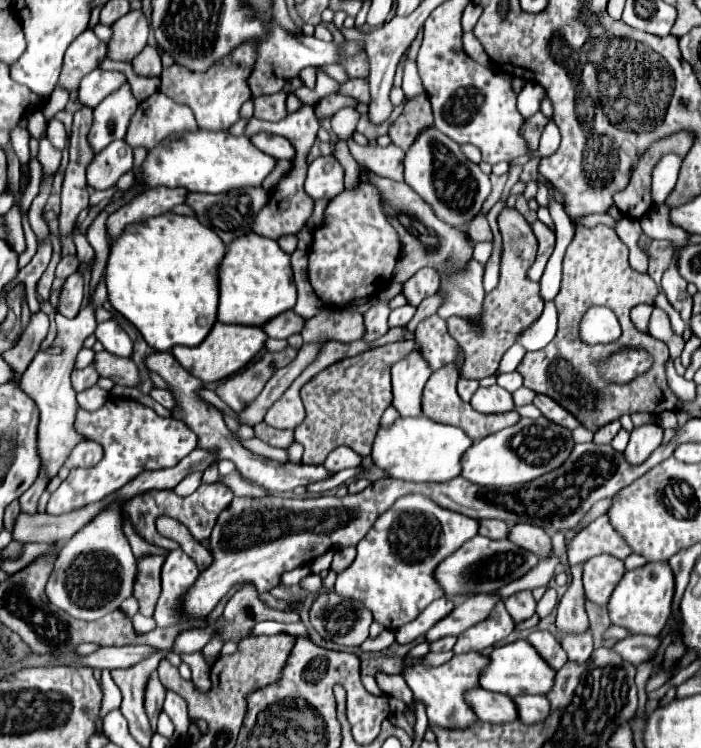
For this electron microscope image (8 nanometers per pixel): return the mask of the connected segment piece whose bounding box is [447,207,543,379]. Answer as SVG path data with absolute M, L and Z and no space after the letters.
M505 207L497 215L499 233L503 237L503 257L501 257L501 281L499 285L485 295L483 317L479 321L479 333L473 333L471 325L459 317L447 319L451 337L465 349L465 365L463 377L467 379L483 379L495 373L505 351L517 341L517 337L529 329L529 325L541 315L541 295L539 283L531 283L527 279L527 271L535 261L537 239L531 231L531 225L515 211Z

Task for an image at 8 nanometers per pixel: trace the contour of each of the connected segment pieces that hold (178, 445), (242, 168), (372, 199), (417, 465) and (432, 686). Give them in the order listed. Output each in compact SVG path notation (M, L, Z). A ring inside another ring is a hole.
M107 399L103 407L93 413L79 407L75 423L91 425L85 435L87 439L93 439L103 447L103 459L91 469L73 469L69 473L69 477L59 485L57 491L51 493L47 501L45 511L49 515L69 513L83 505L101 501L145 469L175 467L185 455L189 455L197 447L197 435L183 421L159 417L151 407L145 407L133 399ZM123 425L127 425L127 431L123 431Z
M195 129L195 131L185 131L177 137L165 139L161 145L157 145L153 151L149 151L147 159L143 161L141 167L133 169L133 175L135 175L133 187L121 199L111 201L86 231L87 240L98 255L91 272L89 302L93 300L95 288L106 267L110 246L107 241L105 224L113 211L127 205L133 197L153 189L153 187L161 187L161 185L163 187L183 187L187 191L197 191L197 193L223 193L223 191L239 189L239 187L259 187L263 183L263 179L273 171L273 167L275 167L275 159L269 157L267 153L261 153L245 135L235 137L229 131L209 133L205 129Z
M367 169L361 171L359 183L353 189L345 189L329 201L323 225L313 231L309 249L309 283L327 307L341 309L355 299L375 297L391 281L401 241L385 217L383 205L385 199L369 181Z
M397 417L391 427L379 427L373 441L373 465L387 471L389 477L403 481L449 481L461 473L461 455L471 439L453 425L429 421L429 417Z
M461 653L461 655L455 655L449 663L441 665L441 667L431 667L431 665L425 665L417 657L405 655L401 675L403 675L405 683L409 685L409 689L413 691L415 701L425 705L429 723L457 729L457 727L467 727L473 721L477 721L473 711L467 707L463 695L467 689L479 685L479 673L487 663L489 663L489 659L479 653Z

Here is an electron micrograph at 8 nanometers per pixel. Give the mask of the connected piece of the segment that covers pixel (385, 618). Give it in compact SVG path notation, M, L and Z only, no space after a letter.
M407 495L399 497L373 525L373 529L365 535L365 539L357 545L355 561L337 575L335 591L349 599L359 599L371 609L373 619L381 623L385 629L399 629L401 625L413 621L431 601L437 597L445 597L437 581L433 581L433 569L449 557L449 553L457 551L465 541L477 535L477 521L465 517L461 513L453 513L449 509L441 509L435 501L429 501L425 495Z

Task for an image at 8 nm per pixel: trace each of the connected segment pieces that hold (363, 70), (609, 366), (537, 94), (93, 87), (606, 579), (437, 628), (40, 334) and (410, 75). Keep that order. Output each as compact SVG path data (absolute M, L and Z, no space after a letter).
M357 53L353 59L343 59L341 65L347 69L351 77L367 77L369 75L369 61L365 53Z
M629 349L629 351L621 351L613 355L611 359L607 359L601 365L601 371L605 379L613 383L627 383L633 377L649 371L651 365L653 365L653 359L649 357L649 353L641 349Z
M531 81L519 93L519 97L517 97L517 109L519 109L519 113L525 119L529 119L531 115L535 115L539 111L539 103L545 97L541 93L545 93L545 89L539 83L531 83Z
M95 69L93 73L89 73L87 77L81 79L81 85L77 89L77 99L81 105L93 109L95 105L101 103L101 99L105 99L109 93L117 91L119 85L123 85L125 81L127 79L123 73Z
M597 555L597 557L589 559L583 565L583 587L585 587L587 599L597 605L605 605L609 601L615 585L623 577L623 573L625 573L623 561L619 561L615 557Z
M477 595L477 597L467 597L465 601L461 601L453 613L449 613L449 617L443 617L441 621L437 621L437 625L433 625L433 629L429 629L429 633L425 635L425 639L429 643L445 637L445 635L459 635L465 629L469 629L471 625L483 621L491 609L495 607L495 603L501 601L497 595Z
M39 311L37 315L31 317L31 323L25 329L21 341L15 347L1 353L5 363L9 363L9 367L13 369L13 377L9 381L19 381L21 373L25 373L25 369L37 355L43 339L47 337L47 331L49 331L49 319L43 311Z
M405 59L405 67L403 67L403 91L405 91L405 95L409 99L415 97L415 95L425 93L423 85L421 85L421 79L419 79L419 73L417 73L417 65L411 59Z

